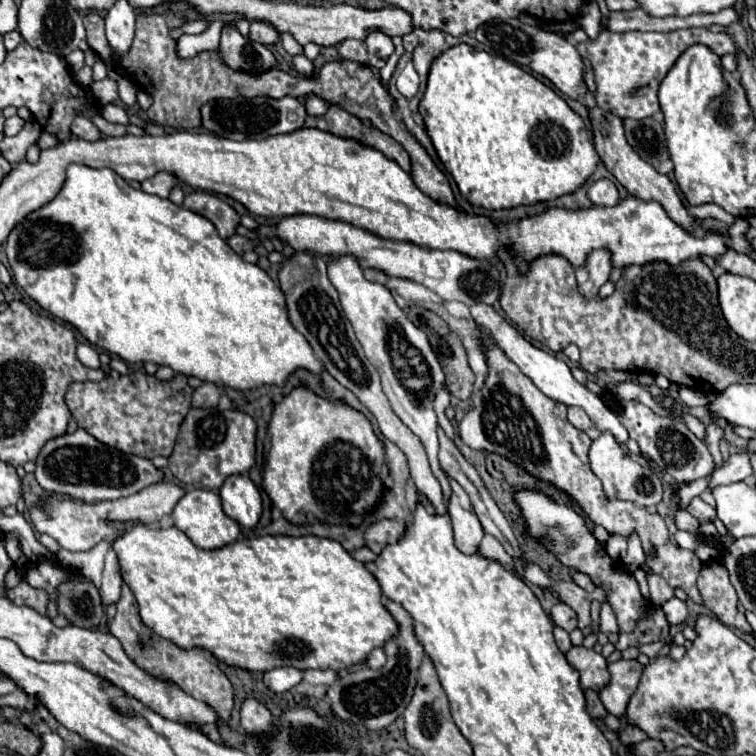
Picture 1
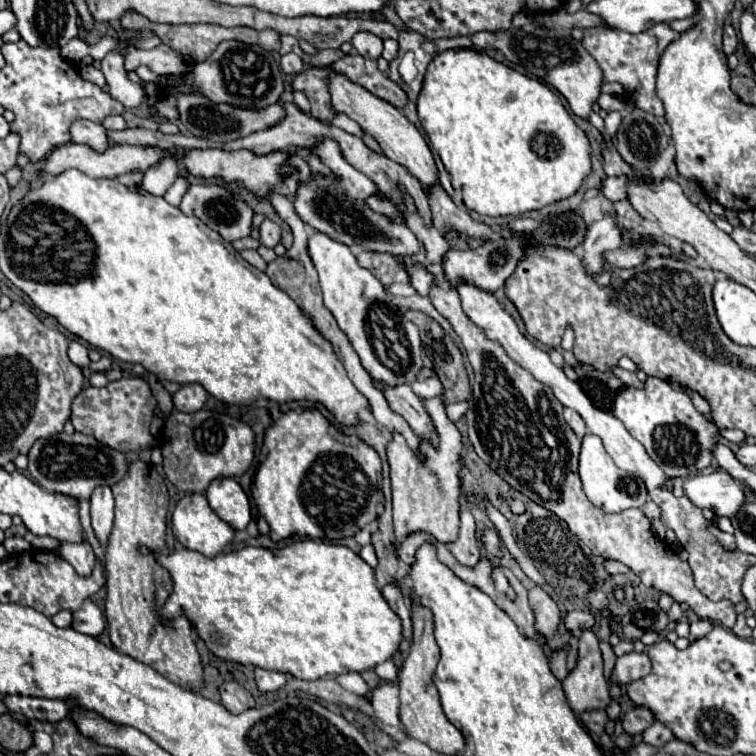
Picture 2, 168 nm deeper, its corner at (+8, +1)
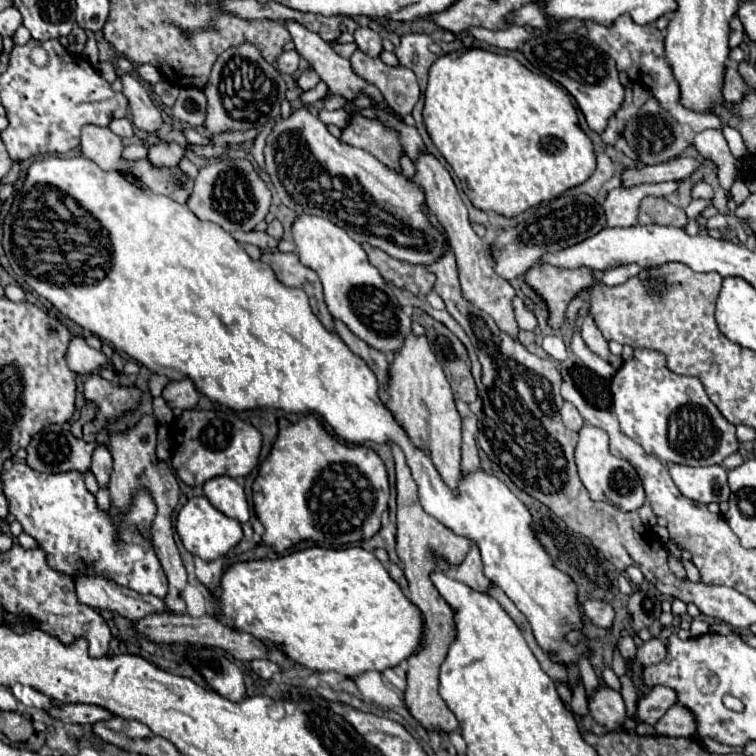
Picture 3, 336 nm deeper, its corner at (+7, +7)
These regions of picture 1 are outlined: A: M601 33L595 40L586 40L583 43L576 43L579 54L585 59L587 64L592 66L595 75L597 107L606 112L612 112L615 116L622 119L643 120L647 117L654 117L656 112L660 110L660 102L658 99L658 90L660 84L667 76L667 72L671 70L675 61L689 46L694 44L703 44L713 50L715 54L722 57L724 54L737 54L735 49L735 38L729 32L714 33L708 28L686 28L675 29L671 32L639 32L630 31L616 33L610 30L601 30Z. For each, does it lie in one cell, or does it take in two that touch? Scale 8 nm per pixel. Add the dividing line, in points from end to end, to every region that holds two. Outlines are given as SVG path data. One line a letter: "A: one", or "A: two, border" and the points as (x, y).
A: one

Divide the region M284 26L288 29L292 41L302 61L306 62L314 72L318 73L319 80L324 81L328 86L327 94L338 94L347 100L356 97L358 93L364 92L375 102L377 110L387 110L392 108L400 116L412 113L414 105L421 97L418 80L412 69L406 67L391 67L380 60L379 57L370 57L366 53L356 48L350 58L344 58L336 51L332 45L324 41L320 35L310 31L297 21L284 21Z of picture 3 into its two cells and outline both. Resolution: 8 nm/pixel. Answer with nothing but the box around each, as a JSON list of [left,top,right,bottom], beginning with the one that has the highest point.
[[284,21,388,110],[349,48,421,116]]

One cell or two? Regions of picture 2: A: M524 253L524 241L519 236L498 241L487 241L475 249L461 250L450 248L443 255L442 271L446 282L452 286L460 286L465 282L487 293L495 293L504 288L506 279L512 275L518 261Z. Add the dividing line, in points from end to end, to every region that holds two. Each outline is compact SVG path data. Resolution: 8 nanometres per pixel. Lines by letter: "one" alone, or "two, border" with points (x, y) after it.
A: one

